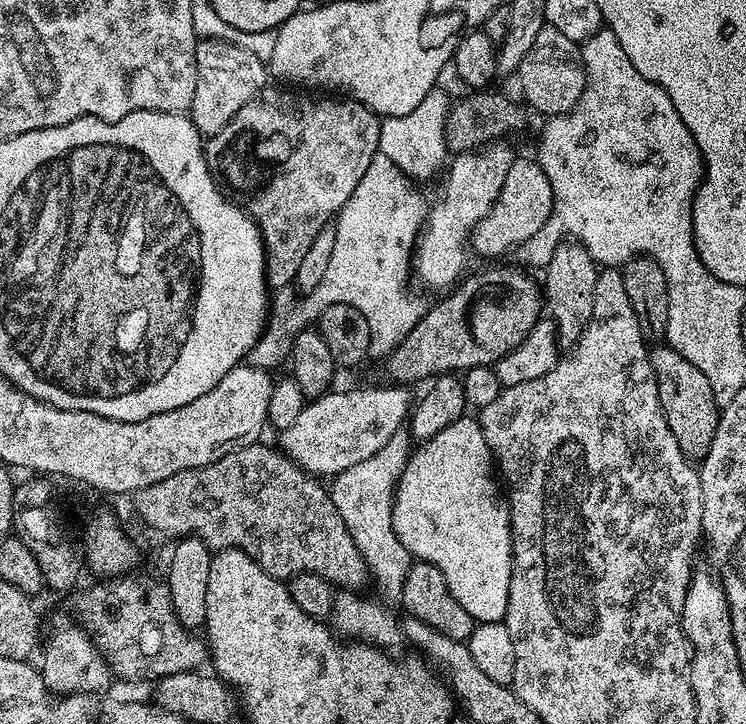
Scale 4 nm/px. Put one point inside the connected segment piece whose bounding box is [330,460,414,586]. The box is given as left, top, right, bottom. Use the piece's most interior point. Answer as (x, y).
(364, 494)

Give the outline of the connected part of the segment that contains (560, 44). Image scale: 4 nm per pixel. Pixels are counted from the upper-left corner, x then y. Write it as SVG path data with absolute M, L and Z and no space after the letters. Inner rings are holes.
M546 26L542 29L534 41L534 46L522 58L518 71L520 88L524 91L523 103L529 109L537 108L544 118L562 116L572 111L572 107L580 101L580 95L584 93L586 79L584 59L580 56L580 50L581 45L577 41L566 38L566 34L562 34L557 28Z

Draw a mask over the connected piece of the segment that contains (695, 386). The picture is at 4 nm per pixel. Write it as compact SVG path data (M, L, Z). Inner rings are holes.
M661 346L653 347L652 369L658 382L658 394L662 402L662 410L666 414L666 422L682 454L693 462L703 461L705 454L710 450L710 444L714 442L714 434L718 430L721 409L714 398L714 390L710 390L710 382L706 382L706 374L694 366L694 362L686 362L682 354L678 354L672 348Z

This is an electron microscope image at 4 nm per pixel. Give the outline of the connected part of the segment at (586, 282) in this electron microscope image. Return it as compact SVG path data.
M565 242L554 250L543 273L542 291L547 315L556 324L556 343L561 349L571 350L576 347L594 314L594 286L597 275L598 265L583 244Z

